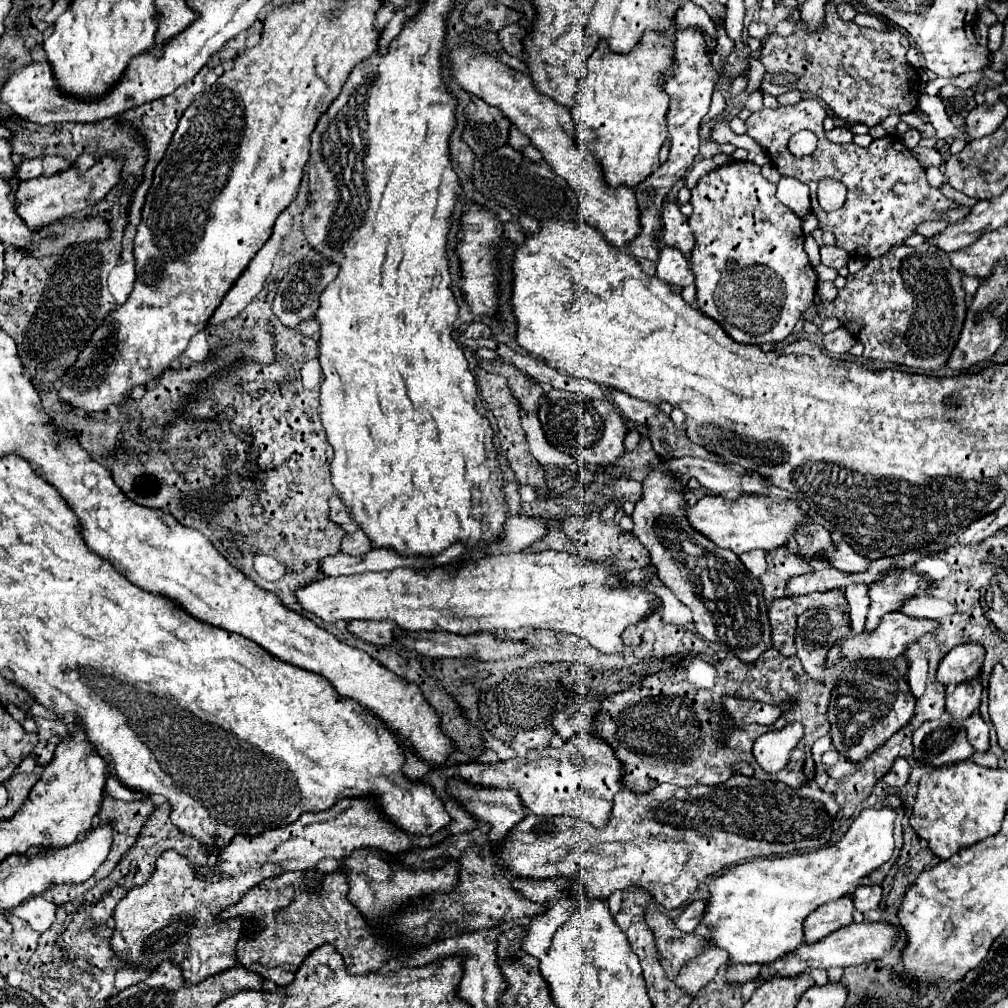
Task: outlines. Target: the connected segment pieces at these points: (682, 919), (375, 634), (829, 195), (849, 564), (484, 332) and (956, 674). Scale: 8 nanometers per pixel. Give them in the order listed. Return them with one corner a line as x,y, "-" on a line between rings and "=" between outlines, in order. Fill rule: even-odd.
696,900
696,902
688,904
686,910
674,922
682,932
694,932
694,928
700,924
704,912
706,912
706,900
=
350,620
348,630
376,646
386,646
392,642
392,630
394,622
366,622
366,620
=
822,180
818,186
818,202
824,210
832,212
842,208
846,198
846,188
838,180
=
838,542
836,552
830,556
830,564
842,572
866,572
870,562
870,558
852,552
852,546
848,542
=
472,322
472,324
466,328
464,336
466,336
466,338
492,338
492,330
490,330
486,324
482,324
482,322
=
980,644
956,646
942,658
936,672
936,680
944,686
958,686
968,680
970,662
982,662
982,660
984,660
984,648
980,648

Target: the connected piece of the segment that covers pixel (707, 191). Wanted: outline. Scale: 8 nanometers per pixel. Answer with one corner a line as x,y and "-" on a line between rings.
730,162
708,172
692,190
690,202
694,212
688,224
696,238
690,258
698,290
698,308
714,318
728,336
740,344
762,346
782,342
790,336
802,312
812,304
818,286
818,274
804,252
802,218
776,198
776,184
768,182
760,166
752,162

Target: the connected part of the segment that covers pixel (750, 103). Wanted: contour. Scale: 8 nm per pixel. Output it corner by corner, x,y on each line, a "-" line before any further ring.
760,89
752,92
748,96
748,100
745,103
745,107
751,112
758,112
764,108
763,106
763,94

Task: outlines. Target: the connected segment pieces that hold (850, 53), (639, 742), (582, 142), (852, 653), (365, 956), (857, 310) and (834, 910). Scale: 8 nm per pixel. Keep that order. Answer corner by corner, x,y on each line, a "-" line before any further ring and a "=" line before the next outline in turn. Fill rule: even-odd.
826,2
824,24
812,30
804,20
794,22
796,30
790,36
770,32
762,44
760,60
766,66
762,92
778,96
792,88
822,100
832,112
846,122
862,122
866,126
880,124
890,114
906,114
916,110
920,76
908,64
908,38
898,28
878,32
862,28
854,22
840,20
836,6
-
776,74
794,74
796,82
774,84
=
776,648
764,652
762,660
756,660
756,664
744,664
732,654
716,662
706,662
702,656
686,656
678,666
650,674
638,686
608,696
594,718
596,730
592,736
600,736
600,740
614,750
614,756
622,764
624,788
634,792
652,792
662,782
682,788
722,784
736,776
736,764
748,762
752,768
756,766
752,746
758,732
762,736
764,732
784,728
790,722
802,722
804,740
800,740
788,768
772,774
772,780
784,780
792,788
800,788
802,782
814,778
812,744
830,732
828,706
830,688
812,680
796,656
786,658
-
730,694
774,706
790,702
792,706
784,710
774,724
748,724
748,728
736,728
724,736
724,724
730,718
724,714
722,698
-
720,740
724,740
724,744
720,744
=
676,24
666,32
644,32
642,40
634,46
630,54
618,54
608,48
606,40
600,40
594,54
588,58
588,76
584,78
574,98
576,105
570,110
575,123
575,136
578,146
592,150
600,164
604,166
604,176
610,186
636,186
646,176
650,176
658,164
658,152
668,138
666,114
670,106
670,96
664,92
666,76
664,72
672,66
676,44
=
888,612
882,620
880,620
880,626
872,632
872,634
866,634
862,632
860,636
846,636
844,640
840,640
840,644
836,644
836,648
828,654
828,662
834,664
838,658
876,658
876,660
894,660
898,658
900,654
904,654
904,650
916,642
920,636
932,632
938,628
938,622
936,620
930,620
930,618
912,618
912,616
906,616
902,612
=
284,872
284,876
268,878
260,886
254,886
238,904
220,912
218,920
228,920
230,916
238,916
238,918
250,922
250,930
246,930
244,936
240,938
240,942
236,944
238,964
248,968
248,970
258,972
262,978
272,980
278,986
284,986
284,984
292,982
292,978
294,978
294,962
296,962
296,970
298,970
302,960
314,948
318,948
322,944
332,944
340,952
340,956
344,958
344,964
346,964
350,974
368,974
368,972
374,972
374,970
382,968
392,954
390,944
388,944
388,950
386,950
386,942
378,938
378,934
366,924
366,920
360,916
360,912
348,902
348,898
346,898
346,892
348,892
346,876
340,874
340,872
330,872
330,874
326,874
324,886
322,886
326,890
320,892
320,894
314,894
314,892
308,894
304,884
300,884
302,874
304,872
=
924,242
918,248
900,244
894,246
882,258
870,260
860,272
848,274
846,286
838,290
838,296
832,302
820,302
818,314
822,318
836,316
844,328
848,328
864,344
864,356
884,362
904,364
908,368
922,370
940,370
946,366
948,356
952,354
966,318
966,292
962,288
962,276
958,268
952,266
950,254
938,246
=
848,896
822,904
804,922
806,942
814,944
814,942
822,940
824,936
832,934
834,930
848,926
854,920
852,912
854,912
854,904
852,904
852,898
848,898

